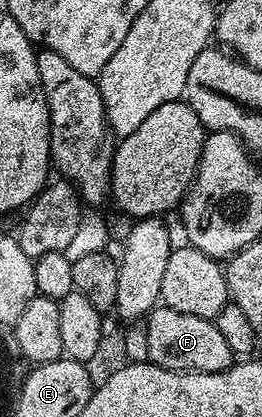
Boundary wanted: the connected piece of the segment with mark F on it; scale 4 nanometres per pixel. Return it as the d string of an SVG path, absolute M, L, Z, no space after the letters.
M157 305L148 312L146 322L148 357L160 367L171 371L218 373L225 371L234 362L231 349L228 348L222 333L218 333L215 322L211 319L190 317L190 313L178 313L178 309Z

